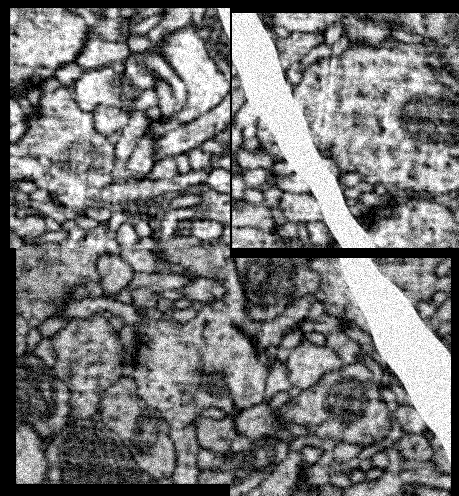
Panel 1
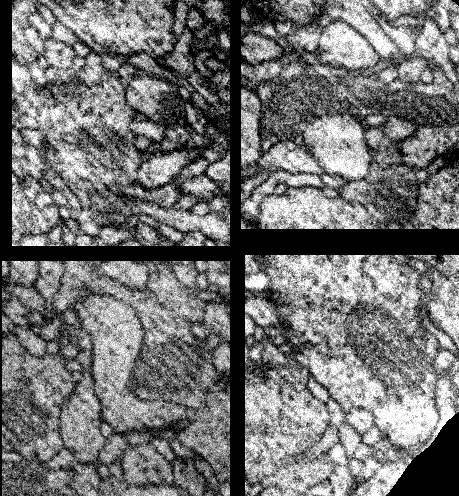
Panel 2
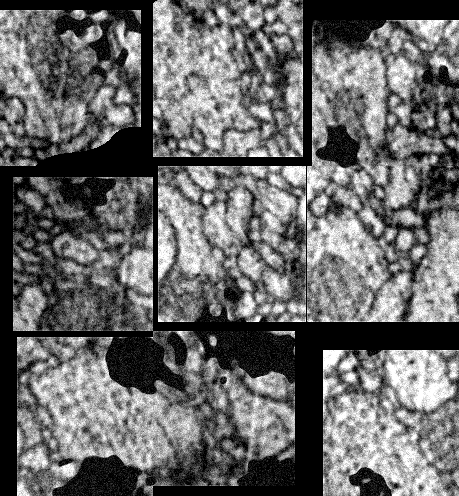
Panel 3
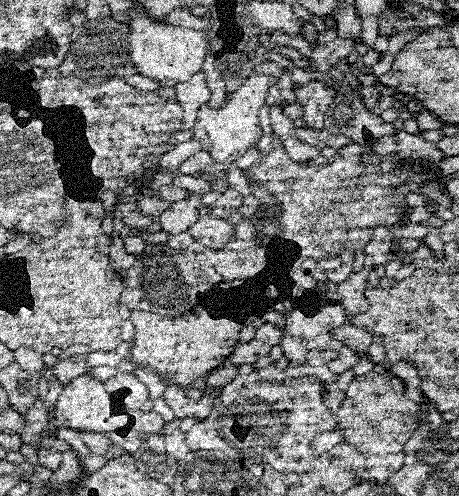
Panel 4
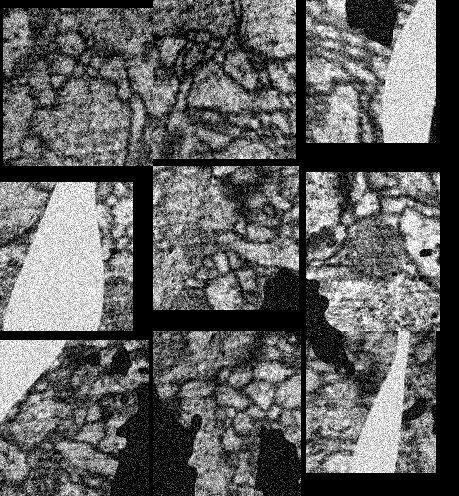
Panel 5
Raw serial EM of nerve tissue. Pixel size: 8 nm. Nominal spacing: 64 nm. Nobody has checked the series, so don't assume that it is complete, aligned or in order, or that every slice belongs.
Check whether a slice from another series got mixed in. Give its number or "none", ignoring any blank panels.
none

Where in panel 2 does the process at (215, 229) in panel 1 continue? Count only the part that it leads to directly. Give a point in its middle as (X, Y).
(134, 276)

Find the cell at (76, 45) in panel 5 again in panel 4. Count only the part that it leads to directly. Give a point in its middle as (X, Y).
(355, 338)

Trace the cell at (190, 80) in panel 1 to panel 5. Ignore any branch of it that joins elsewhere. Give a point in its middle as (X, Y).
(331, 124)

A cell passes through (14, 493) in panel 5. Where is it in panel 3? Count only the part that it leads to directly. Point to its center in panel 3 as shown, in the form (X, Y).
(401, 111)

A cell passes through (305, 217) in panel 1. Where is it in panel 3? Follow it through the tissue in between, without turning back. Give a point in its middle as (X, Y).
(249, 264)

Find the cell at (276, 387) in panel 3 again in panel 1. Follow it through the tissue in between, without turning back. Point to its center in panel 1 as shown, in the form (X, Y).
(307, 365)

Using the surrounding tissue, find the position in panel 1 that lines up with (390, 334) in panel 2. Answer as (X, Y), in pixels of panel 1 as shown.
(445, 110)

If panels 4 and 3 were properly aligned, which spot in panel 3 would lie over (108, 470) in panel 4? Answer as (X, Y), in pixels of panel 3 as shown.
(205, 436)

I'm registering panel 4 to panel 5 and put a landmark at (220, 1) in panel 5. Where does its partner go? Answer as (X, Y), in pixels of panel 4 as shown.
(99, 317)

